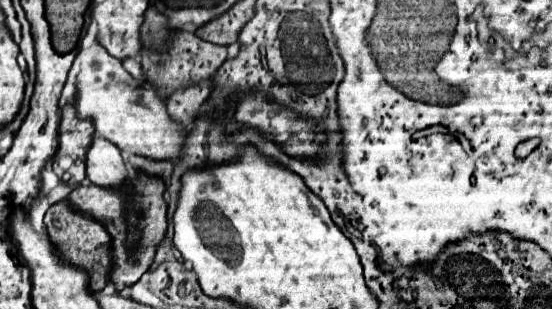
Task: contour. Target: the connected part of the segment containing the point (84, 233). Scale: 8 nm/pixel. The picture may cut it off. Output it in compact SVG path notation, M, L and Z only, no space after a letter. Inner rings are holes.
M68 200L52 204L50 210L46 212L44 224L48 228L50 238L58 246L60 254L64 256L64 260L84 268L90 274L90 290L92 292L102 290L108 284L110 270L112 270L112 238L106 226L84 212L76 212Z

